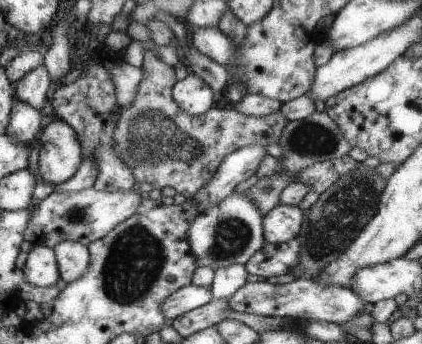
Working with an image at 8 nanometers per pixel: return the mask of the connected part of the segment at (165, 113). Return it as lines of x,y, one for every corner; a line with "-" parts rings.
130,21
126,34
129,39
138,40
145,47
141,81
135,89
131,105
120,109
120,119
113,129
113,151
117,151
123,165
131,169
135,188
144,181
152,189
171,187
184,198
191,198
195,191
205,187
216,174
217,167
229,153
245,145
278,144
281,131
288,122
277,109
267,116
247,116
233,109
211,107
202,115
187,115
171,98
171,87
176,83
174,71
153,55
155,43
150,39
147,27
137,21

